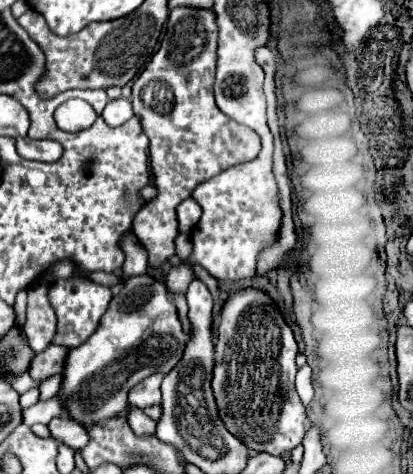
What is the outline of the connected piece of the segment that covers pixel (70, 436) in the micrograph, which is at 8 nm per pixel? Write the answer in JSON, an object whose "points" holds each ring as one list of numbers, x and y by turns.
{"points":[[54,417,50,423,50,435,60,443,68,443,72,449,82,449,88,445,90,436,88,430,82,426,82,423,70,419,70,417]]}

